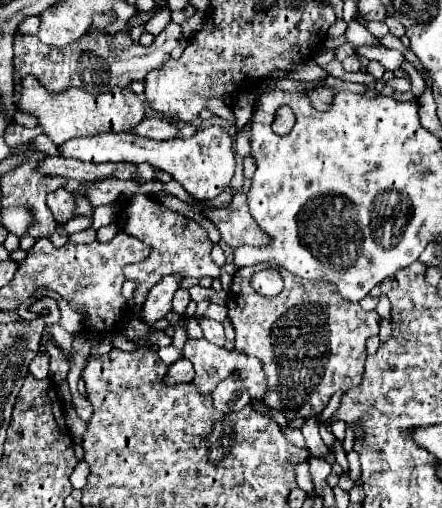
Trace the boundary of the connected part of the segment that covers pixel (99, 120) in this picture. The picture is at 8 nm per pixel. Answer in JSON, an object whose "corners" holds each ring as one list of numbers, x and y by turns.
{"corners":[[25,77,21,81,17,107,23,113,35,115,37,125,45,131,45,135,55,145,59,145,61,141,69,141,73,137,85,137,85,135,95,135,105,131,113,131,113,133,131,131,145,117,143,101,127,87,109,89,107,93,99,93,99,95,91,95,79,87,49,91,39,83,37,77]]}

